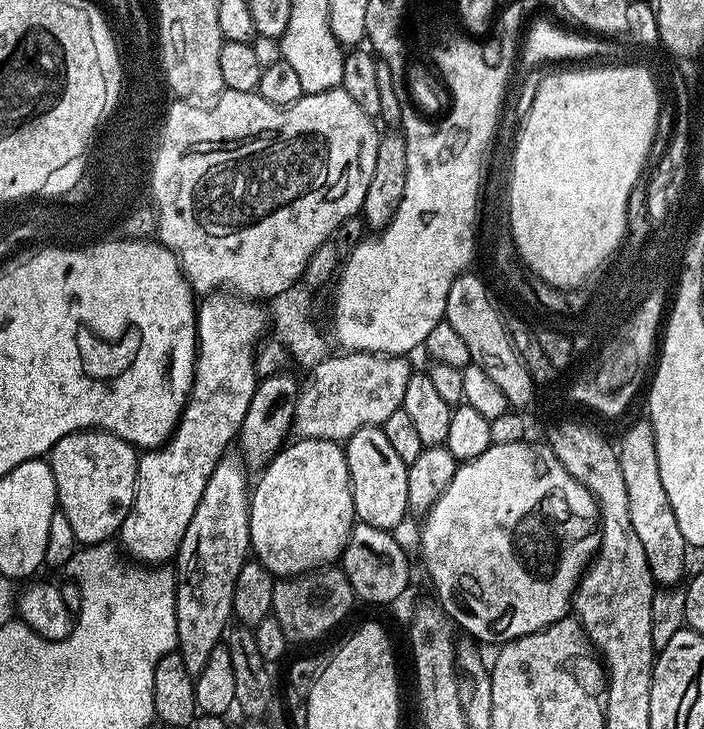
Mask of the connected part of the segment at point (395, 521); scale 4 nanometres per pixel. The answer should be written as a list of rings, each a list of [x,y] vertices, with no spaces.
[[[383,427],[359,428],[343,445],[346,466],[348,467],[348,481],[352,491],[352,501],[356,511],[356,520],[366,526],[374,526],[383,532],[392,532],[404,520],[404,515],[409,515],[408,495],[406,482],[408,481],[408,465],[398,458],[394,446],[386,439]]]

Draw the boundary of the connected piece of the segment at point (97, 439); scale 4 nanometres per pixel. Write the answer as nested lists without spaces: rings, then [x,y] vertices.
[[[89,428],[58,441],[50,453],[50,463],[58,511],[70,521],[77,541],[84,546],[111,541],[126,522],[136,497],[137,449],[114,434]]]

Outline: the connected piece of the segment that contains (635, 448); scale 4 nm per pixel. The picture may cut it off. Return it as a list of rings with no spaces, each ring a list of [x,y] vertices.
[[[641,418],[637,424],[632,424],[625,430],[624,437],[618,443],[618,455],[622,482],[626,482],[626,498],[630,502],[630,522],[634,525],[634,534],[638,534],[638,542],[642,542],[642,550],[646,550],[646,562],[653,581],[660,586],[679,585],[685,579],[686,545],[682,530],[678,530],[678,518],[674,518],[674,510],[666,498],[666,492],[662,490],[656,439],[647,419]]]

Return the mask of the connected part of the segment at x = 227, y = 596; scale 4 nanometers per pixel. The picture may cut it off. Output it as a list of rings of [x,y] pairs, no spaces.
[[[229,450],[214,466],[210,478],[206,482],[206,490],[202,490],[202,498],[198,502],[198,510],[194,510],[194,518],[190,518],[190,526],[186,526],[186,534],[180,543],[180,549],[174,557],[176,574],[176,625],[178,638],[176,647],[186,662],[186,670],[192,677],[197,677],[206,666],[213,650],[221,647],[229,627],[228,620],[233,619],[232,603],[234,602],[234,582],[238,582],[238,570],[250,556],[248,538],[248,505],[250,503],[250,480],[244,474],[245,465],[239,451]]]

